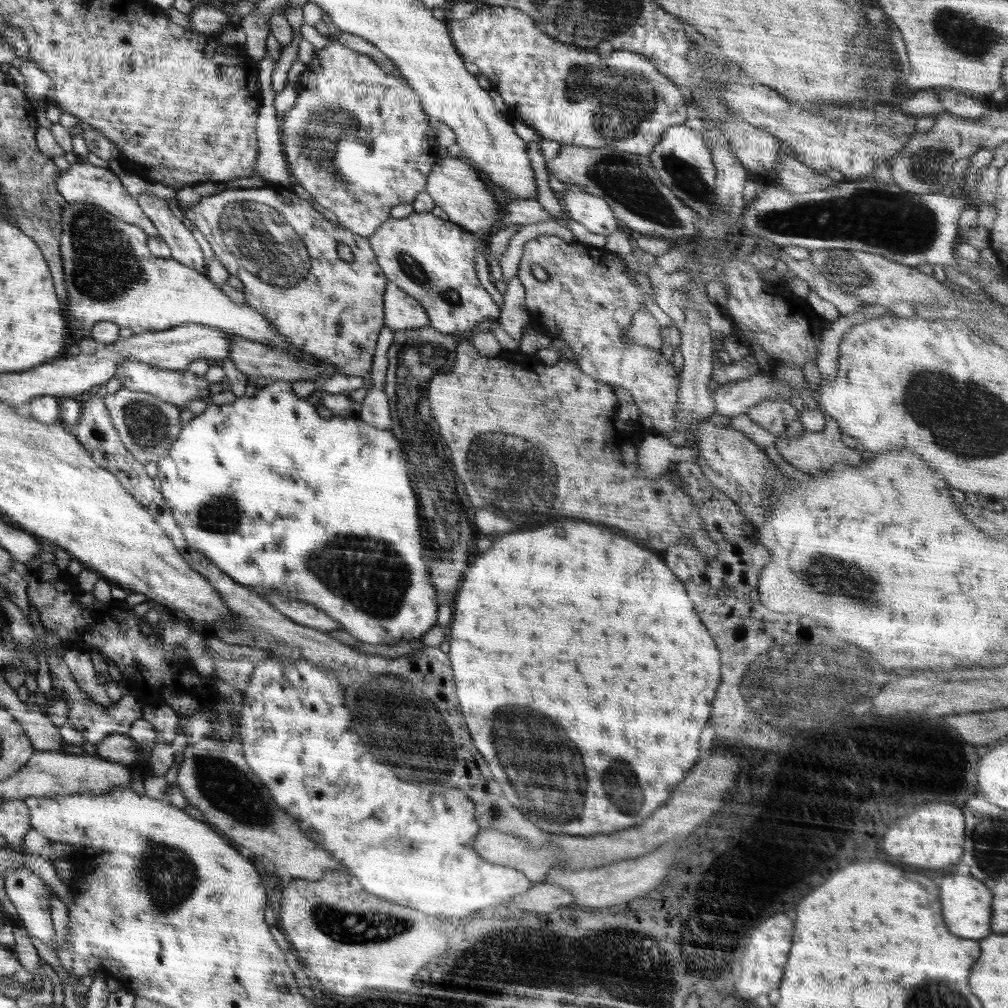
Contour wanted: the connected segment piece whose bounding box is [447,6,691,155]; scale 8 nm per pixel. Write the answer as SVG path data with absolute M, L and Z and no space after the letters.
M485 6L477 10L472 16L464 20L448 21L448 28L453 43L461 54L465 62L472 62L478 66L478 70L482 73L492 85L493 90L501 94L504 102L508 106L512 106L516 110L516 114L520 116L520 122L531 126L537 131L540 137L548 140L556 140L562 146L581 146L588 149L610 147L621 151L622 153L638 153L639 155L649 155L654 146L664 136L667 128L674 125L683 125L688 118L691 109L685 102L687 94L672 82L670 78L666 78L652 64L649 58L643 54L638 54L629 50L613 50L610 56L603 58L597 49L581 49L575 46L558 42L555 38L548 36L543 30L537 28L536 24L529 18L525 12L508 6Z

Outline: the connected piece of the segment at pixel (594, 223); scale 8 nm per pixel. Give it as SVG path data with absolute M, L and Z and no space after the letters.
M564 184L564 192L566 195L560 196L564 212L590 233L607 238L621 227L611 206L603 198L588 194L577 184Z

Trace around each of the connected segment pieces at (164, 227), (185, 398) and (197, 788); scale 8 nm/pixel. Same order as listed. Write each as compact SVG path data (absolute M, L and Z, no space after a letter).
M140 193L138 203L144 214L151 219L162 241L170 248L171 259L196 270L207 273L207 262L200 245L183 222L177 219L169 209L169 201L156 197L154 193Z
M126 359L124 363L120 363L114 370L116 370L114 378L118 380L122 387L127 388L128 390L153 394L154 396L161 398L164 402L169 402L170 404L179 407L181 410L191 400L200 400L201 398L207 400L207 398L210 397L210 403L212 403L212 394L209 393L208 387L209 382L205 379L205 376L192 374L187 369L180 371L160 369L159 367L154 367L144 362Z
M240 737L228 743L216 743L204 738L184 750L184 760L178 770L177 784L187 798L189 807L198 808L207 822L226 839L233 840L246 852L264 856L275 864L285 878L317 880L327 870L345 868L316 842L302 832L299 822L281 809L268 789L246 764Z

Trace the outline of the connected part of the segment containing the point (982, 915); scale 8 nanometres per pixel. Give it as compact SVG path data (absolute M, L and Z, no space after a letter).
M952 874L946 876L940 884L940 902L942 914L948 930L962 938L986 938L990 934L990 916L992 916L992 892L972 876Z

